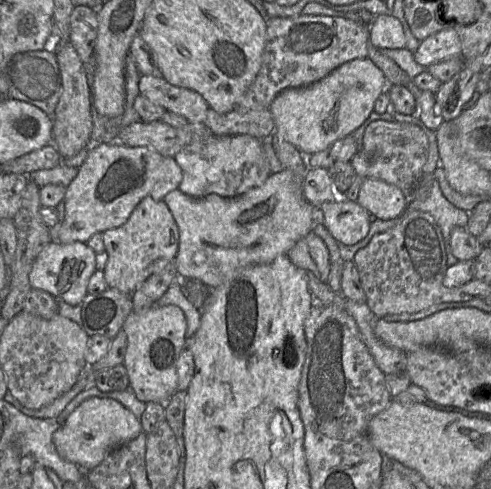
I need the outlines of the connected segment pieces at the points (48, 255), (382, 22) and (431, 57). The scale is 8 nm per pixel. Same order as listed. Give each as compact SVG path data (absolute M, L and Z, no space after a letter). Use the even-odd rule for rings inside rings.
M51 241L39 253L29 274L32 288L45 291L56 300L63 300L72 306L79 305L87 293L91 275L96 271L96 253L84 242L75 241L63 244Z
M392 14L375 16L369 29L369 43L377 49L400 49L406 47L401 22Z
M454 28L444 29L421 41L413 53L415 61L424 68L452 58L461 57L461 42Z

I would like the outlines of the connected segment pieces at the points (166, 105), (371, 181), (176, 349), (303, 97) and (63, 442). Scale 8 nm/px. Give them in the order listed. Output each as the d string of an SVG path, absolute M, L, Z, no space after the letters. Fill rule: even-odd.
M141 75L139 94L165 110L183 116L189 123L202 123L208 103L198 92L174 86L161 76Z
M364 178L357 203L381 220L400 217L408 207L409 196L399 187L374 178Z
M154 305L143 313L131 311L122 329L127 336L123 364L127 371L129 386L139 401L165 404L177 391L177 363L186 341L187 331L184 312L175 305Z
M369 58L346 62L314 83L280 91L269 106L275 124L274 132L282 135L305 156L322 151L357 130L374 111L374 104L380 94L388 91L387 86L383 71Z
M90 397L85 399L53 434L58 454L76 464L84 472L98 466L115 448L133 440L143 432L140 419L113 399Z

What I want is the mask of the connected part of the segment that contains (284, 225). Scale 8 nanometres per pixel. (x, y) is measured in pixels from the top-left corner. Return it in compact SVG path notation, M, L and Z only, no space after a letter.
M288 169L270 174L262 185L234 197L222 197L217 194L192 197L177 188L167 193L163 201L168 206L179 230L179 249L174 259L178 276L182 279L199 280L210 289L223 283L241 267L267 264L277 256L287 254L314 228L315 207L304 198L303 185L299 185Z

